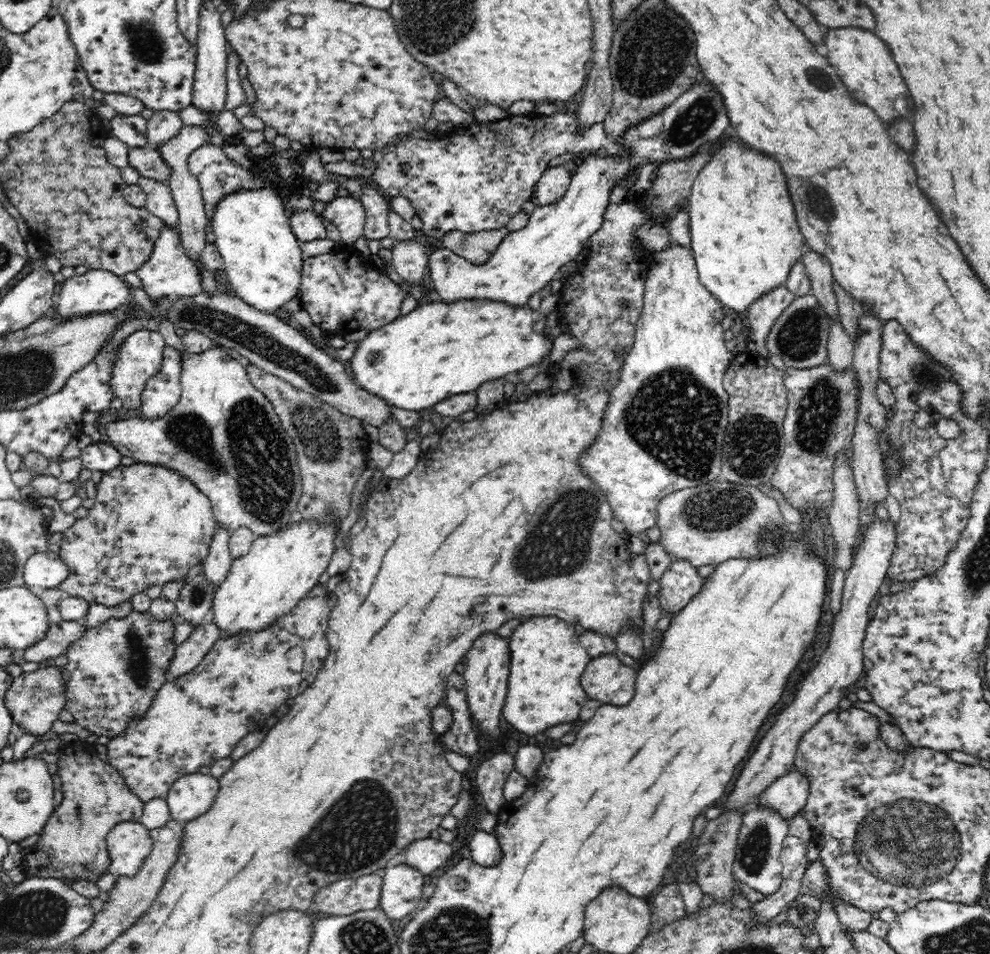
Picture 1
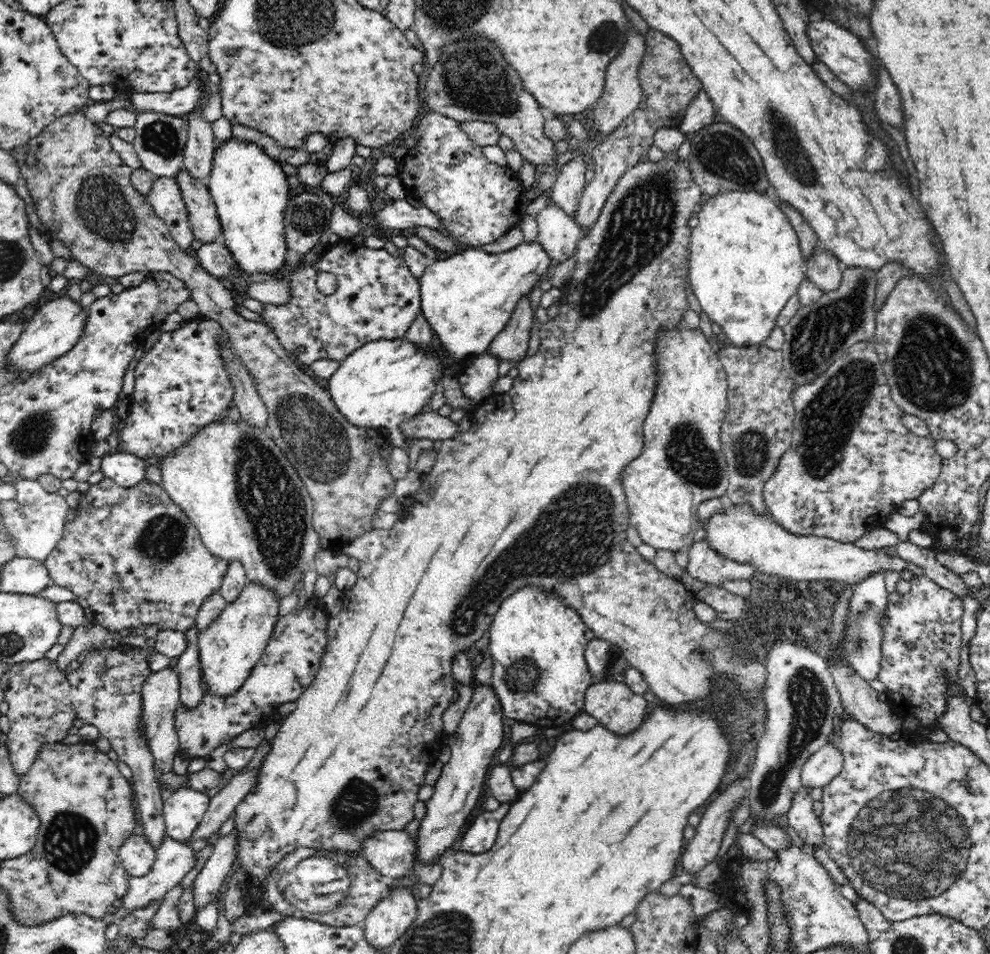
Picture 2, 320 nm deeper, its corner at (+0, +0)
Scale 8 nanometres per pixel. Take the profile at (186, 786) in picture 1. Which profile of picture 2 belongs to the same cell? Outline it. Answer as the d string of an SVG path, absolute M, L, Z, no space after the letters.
M185 786L165 795L163 813L166 835L179 843L188 840L198 828L210 801L208 793Z

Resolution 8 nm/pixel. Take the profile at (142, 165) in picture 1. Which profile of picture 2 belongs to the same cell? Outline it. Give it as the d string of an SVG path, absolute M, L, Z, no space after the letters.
M186 169L180 170L174 179L180 186L194 238L202 244L222 242L222 227L216 205L202 180L194 178Z

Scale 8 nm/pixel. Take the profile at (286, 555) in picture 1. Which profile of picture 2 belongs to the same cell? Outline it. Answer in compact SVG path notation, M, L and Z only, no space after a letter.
M247 582L244 590L240 592L240 596L232 604L226 604L220 616L206 630L199 632L197 645L205 690L209 690L214 696L230 696L244 684L269 644L275 624L278 622L279 601L280 598L277 598L277 594L273 590L255 582Z

